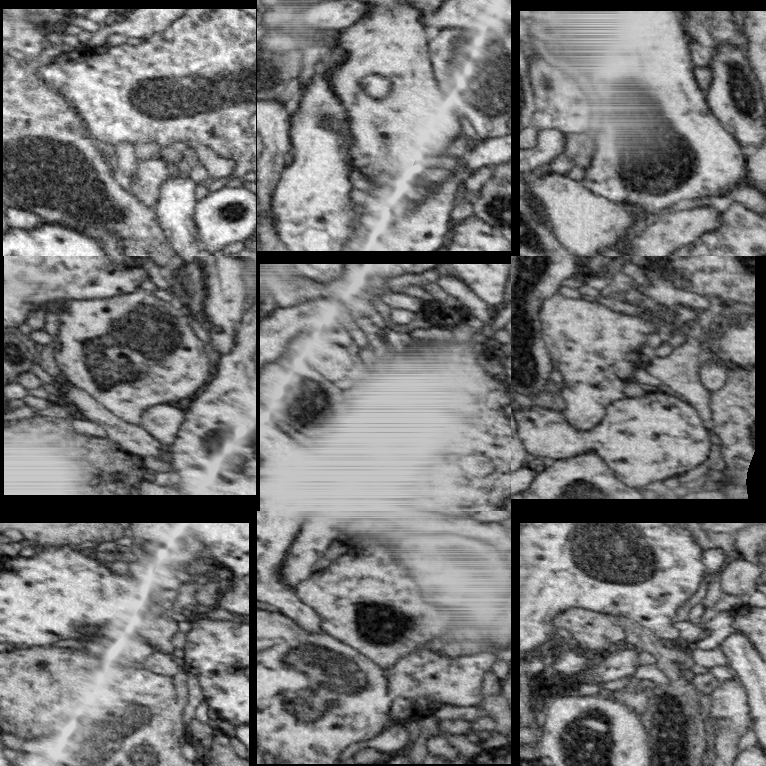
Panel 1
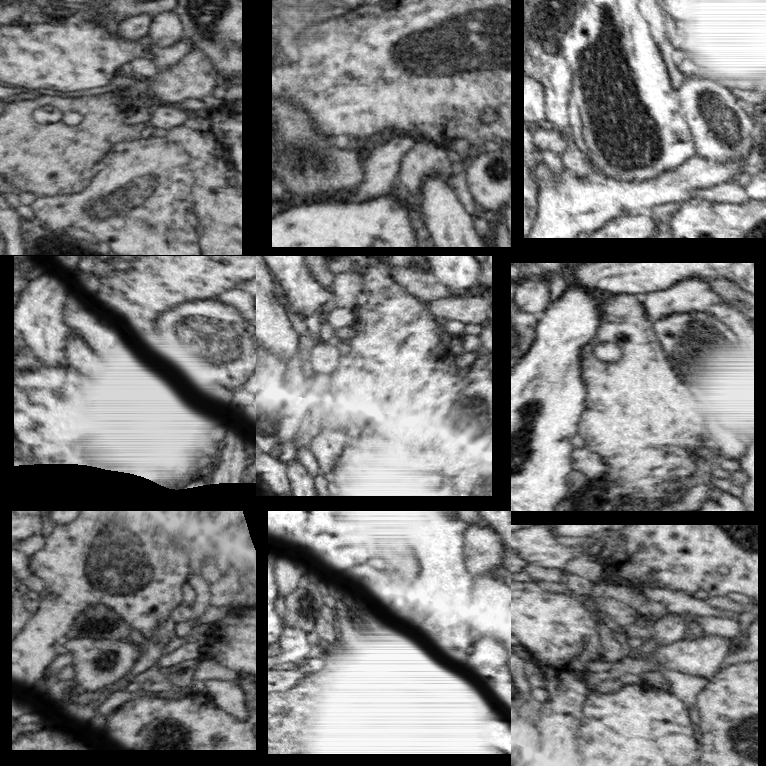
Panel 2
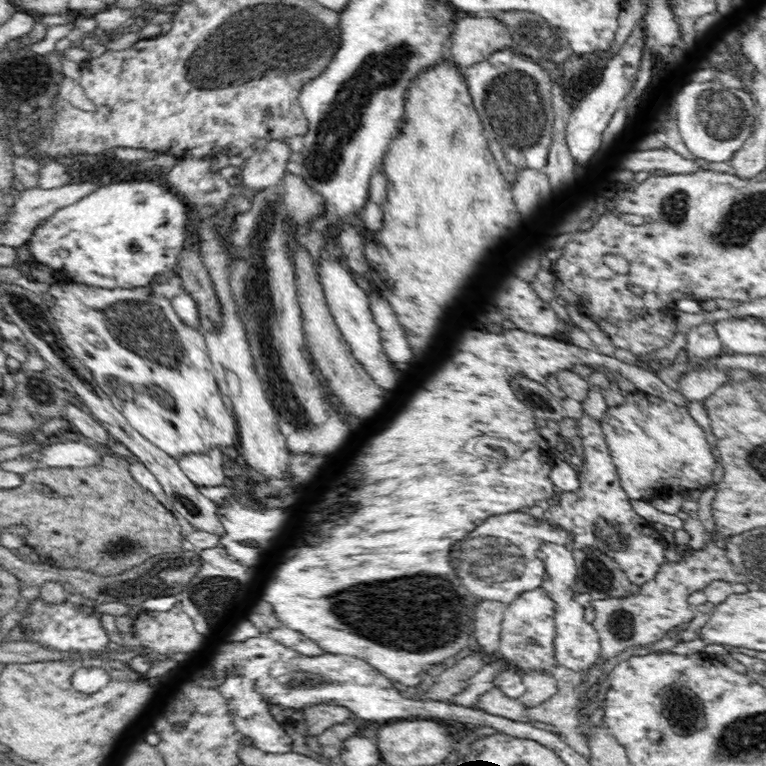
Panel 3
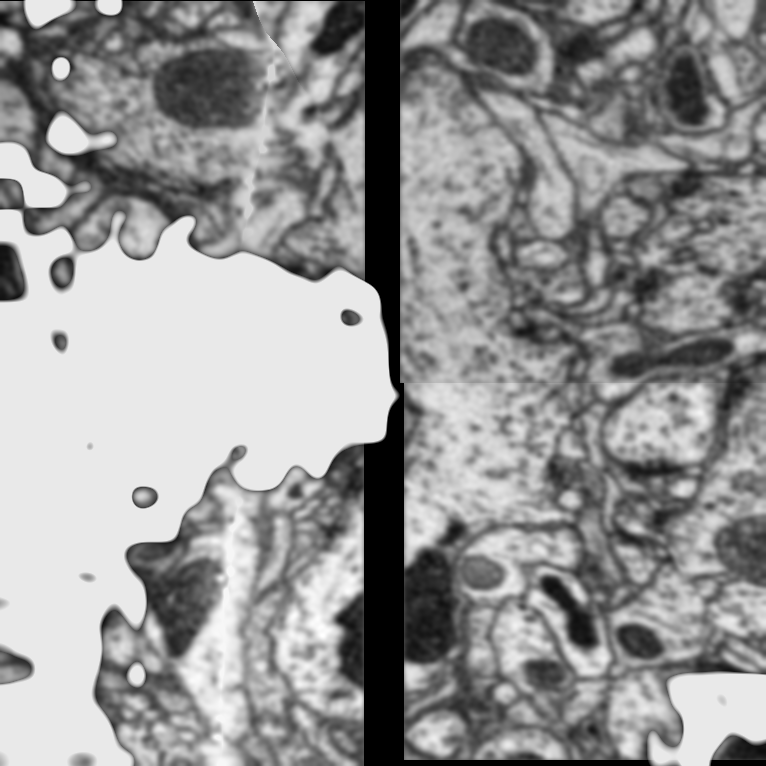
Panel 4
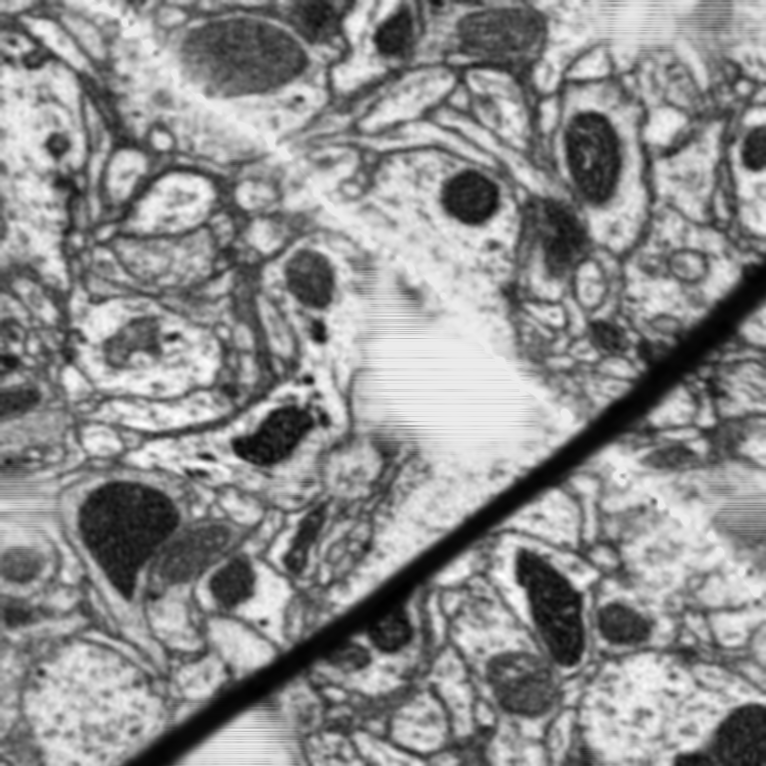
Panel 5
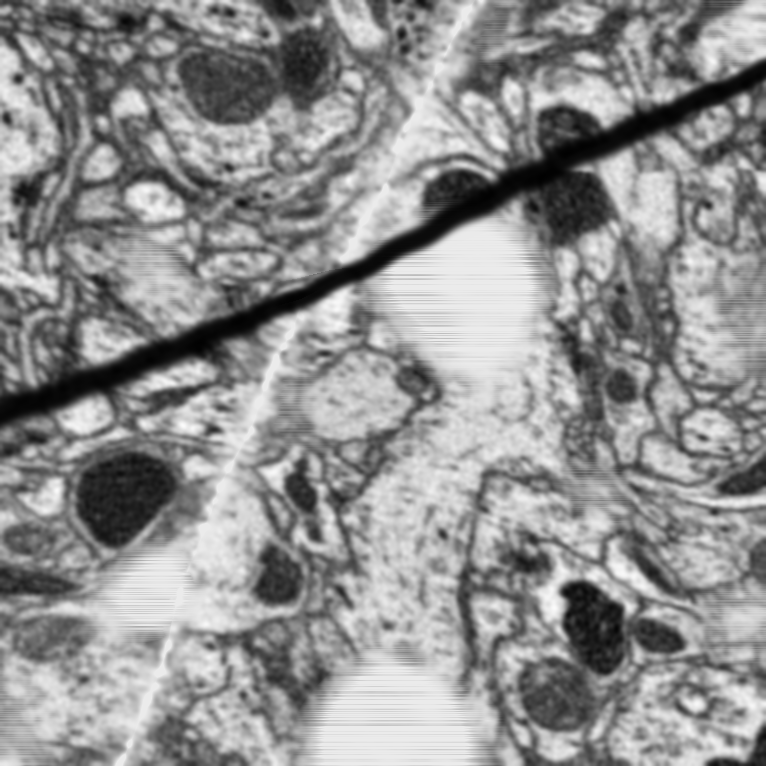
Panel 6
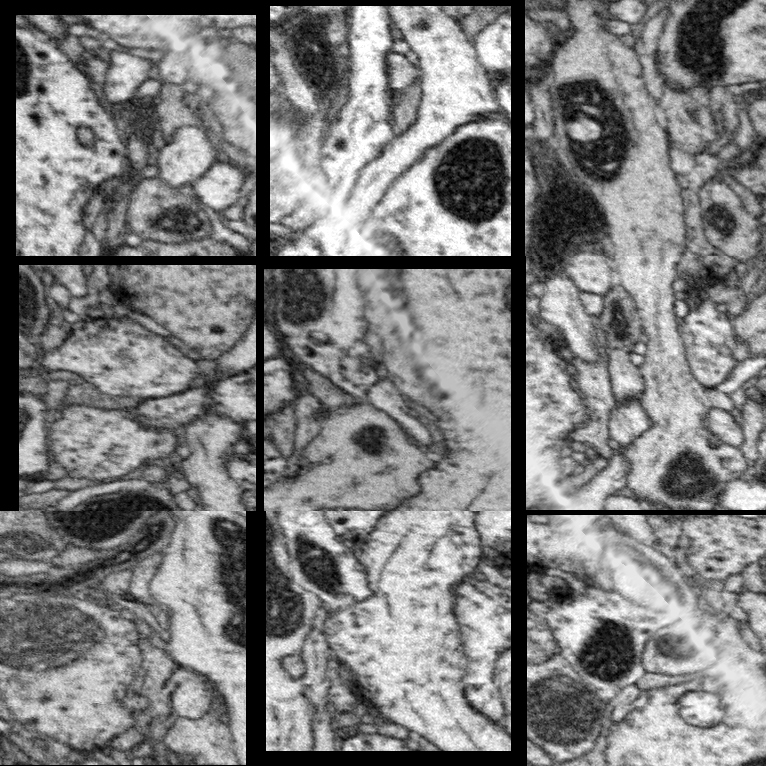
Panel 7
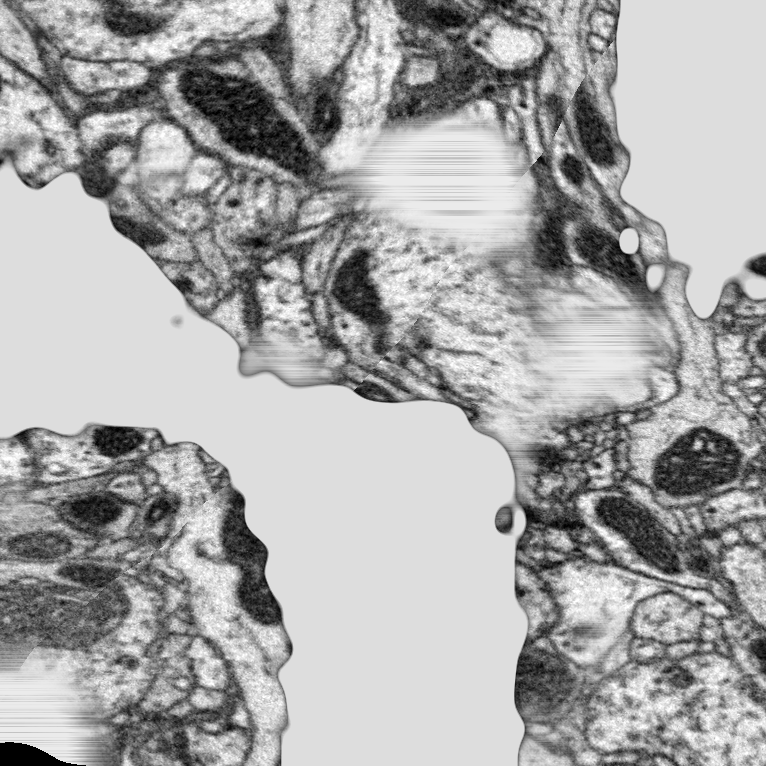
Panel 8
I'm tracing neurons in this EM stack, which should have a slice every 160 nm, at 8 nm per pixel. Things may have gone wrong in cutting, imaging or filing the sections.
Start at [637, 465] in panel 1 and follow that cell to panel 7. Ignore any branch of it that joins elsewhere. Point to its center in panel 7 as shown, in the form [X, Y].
[721, 424]

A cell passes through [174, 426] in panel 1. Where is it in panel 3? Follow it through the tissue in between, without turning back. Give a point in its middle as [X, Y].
[209, 471]

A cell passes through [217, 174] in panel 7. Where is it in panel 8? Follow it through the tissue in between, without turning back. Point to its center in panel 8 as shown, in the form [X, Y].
[205, 171]

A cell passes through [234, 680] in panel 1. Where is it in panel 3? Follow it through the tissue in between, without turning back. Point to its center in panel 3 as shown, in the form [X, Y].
[290, 679]

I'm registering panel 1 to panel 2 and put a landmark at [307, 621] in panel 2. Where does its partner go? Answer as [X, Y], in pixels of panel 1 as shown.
[19, 381]

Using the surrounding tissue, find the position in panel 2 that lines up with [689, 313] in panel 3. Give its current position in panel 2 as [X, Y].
[718, 607]

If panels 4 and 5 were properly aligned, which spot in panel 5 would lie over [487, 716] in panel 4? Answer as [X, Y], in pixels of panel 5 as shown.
[463, 729]

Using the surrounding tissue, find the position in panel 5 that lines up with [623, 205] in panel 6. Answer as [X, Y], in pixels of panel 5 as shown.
[612, 253]

